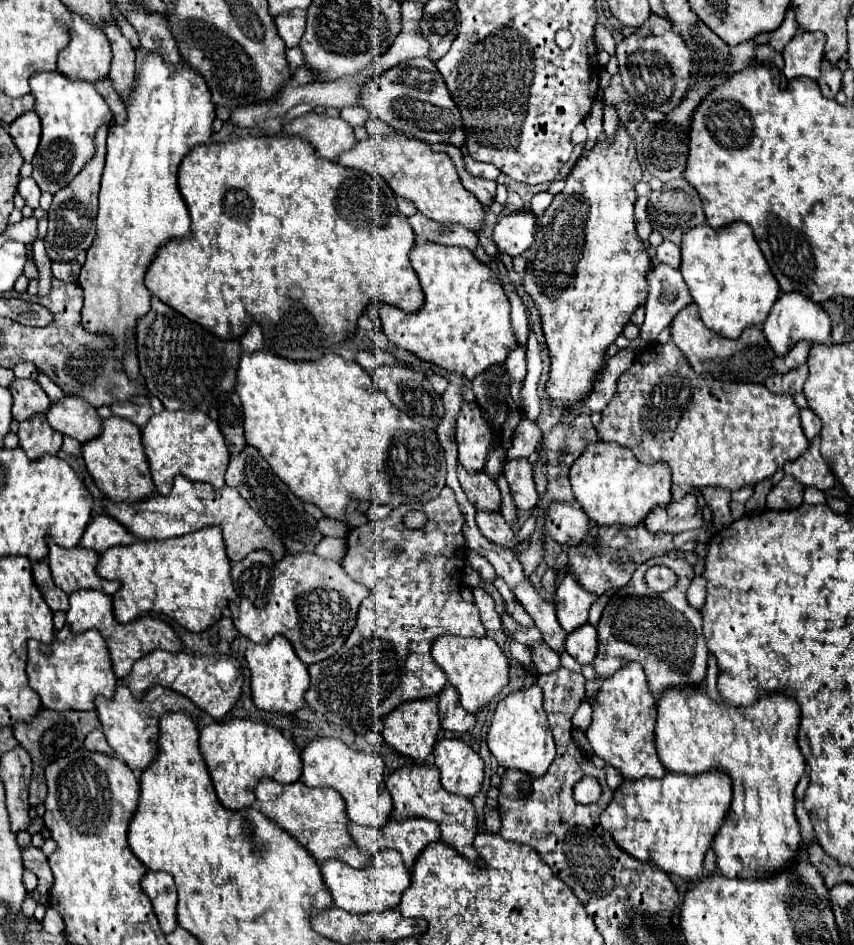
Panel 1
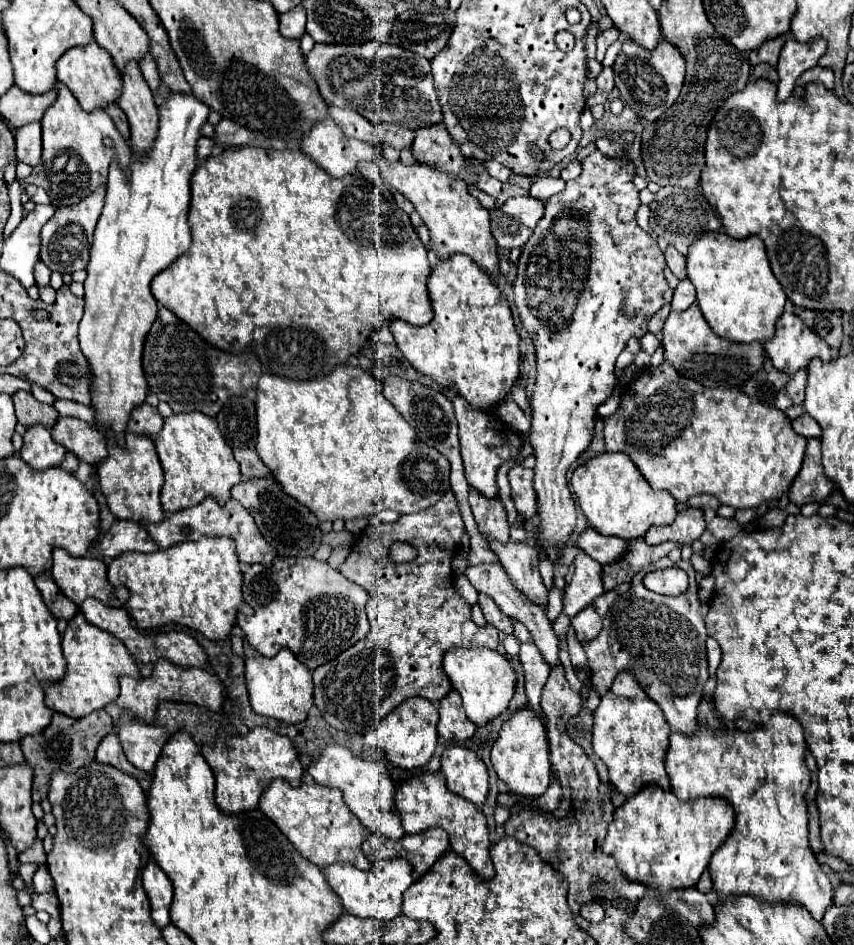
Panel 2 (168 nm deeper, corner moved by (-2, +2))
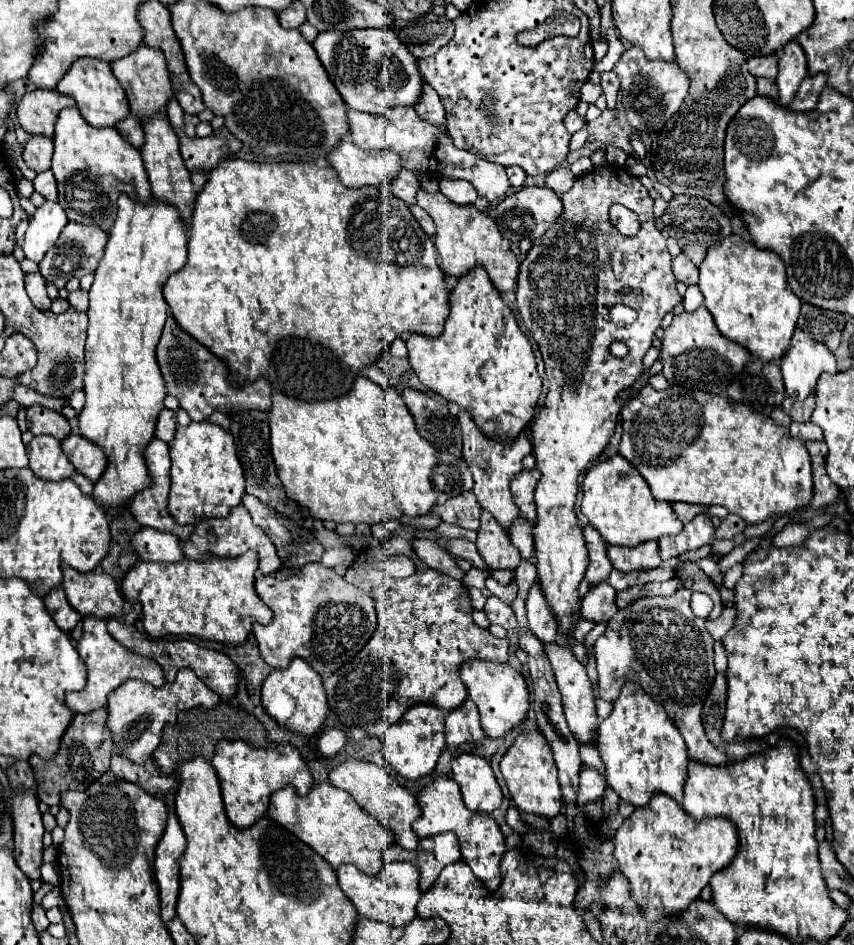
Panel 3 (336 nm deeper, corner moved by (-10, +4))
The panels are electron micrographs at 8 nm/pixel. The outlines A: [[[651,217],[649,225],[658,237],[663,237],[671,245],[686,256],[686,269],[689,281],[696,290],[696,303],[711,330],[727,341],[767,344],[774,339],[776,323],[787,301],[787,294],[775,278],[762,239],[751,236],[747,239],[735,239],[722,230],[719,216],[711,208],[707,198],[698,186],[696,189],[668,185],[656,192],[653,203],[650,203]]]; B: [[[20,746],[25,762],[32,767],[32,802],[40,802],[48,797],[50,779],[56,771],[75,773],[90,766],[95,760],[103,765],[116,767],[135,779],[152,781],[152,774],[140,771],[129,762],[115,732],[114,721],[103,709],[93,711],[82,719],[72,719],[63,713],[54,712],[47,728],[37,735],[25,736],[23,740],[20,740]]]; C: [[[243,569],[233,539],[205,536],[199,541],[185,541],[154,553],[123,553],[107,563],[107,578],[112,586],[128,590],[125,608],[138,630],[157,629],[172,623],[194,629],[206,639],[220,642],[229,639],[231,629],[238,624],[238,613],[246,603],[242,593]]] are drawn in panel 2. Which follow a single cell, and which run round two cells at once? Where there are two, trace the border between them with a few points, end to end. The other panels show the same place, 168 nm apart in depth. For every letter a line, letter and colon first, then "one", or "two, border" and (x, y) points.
A: two, border (721, 230), (711, 231), (697, 238), (688, 247), (686, 256)
B: two, border (114, 731), (109, 732), (96, 746), (96, 759)
C: one

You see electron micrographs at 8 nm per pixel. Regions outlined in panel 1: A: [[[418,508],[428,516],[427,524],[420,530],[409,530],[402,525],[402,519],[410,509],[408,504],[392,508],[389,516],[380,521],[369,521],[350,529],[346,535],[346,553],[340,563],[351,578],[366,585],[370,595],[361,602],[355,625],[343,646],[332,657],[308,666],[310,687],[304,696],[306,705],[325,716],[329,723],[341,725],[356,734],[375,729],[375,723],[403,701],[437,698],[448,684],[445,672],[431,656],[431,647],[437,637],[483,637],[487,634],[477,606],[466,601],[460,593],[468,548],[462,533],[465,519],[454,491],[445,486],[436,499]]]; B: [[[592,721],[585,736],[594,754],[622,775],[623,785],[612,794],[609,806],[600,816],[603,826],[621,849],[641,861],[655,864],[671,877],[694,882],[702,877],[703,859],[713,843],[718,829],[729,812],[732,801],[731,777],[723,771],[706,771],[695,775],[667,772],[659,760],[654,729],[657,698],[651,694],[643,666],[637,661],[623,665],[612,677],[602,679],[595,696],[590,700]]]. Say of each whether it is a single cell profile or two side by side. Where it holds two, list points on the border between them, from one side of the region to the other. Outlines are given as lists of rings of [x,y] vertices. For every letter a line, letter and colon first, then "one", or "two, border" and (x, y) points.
A: one
B: two, border (667, 772), (658, 778), (642, 776), (640, 778), (626, 778), (624, 780)

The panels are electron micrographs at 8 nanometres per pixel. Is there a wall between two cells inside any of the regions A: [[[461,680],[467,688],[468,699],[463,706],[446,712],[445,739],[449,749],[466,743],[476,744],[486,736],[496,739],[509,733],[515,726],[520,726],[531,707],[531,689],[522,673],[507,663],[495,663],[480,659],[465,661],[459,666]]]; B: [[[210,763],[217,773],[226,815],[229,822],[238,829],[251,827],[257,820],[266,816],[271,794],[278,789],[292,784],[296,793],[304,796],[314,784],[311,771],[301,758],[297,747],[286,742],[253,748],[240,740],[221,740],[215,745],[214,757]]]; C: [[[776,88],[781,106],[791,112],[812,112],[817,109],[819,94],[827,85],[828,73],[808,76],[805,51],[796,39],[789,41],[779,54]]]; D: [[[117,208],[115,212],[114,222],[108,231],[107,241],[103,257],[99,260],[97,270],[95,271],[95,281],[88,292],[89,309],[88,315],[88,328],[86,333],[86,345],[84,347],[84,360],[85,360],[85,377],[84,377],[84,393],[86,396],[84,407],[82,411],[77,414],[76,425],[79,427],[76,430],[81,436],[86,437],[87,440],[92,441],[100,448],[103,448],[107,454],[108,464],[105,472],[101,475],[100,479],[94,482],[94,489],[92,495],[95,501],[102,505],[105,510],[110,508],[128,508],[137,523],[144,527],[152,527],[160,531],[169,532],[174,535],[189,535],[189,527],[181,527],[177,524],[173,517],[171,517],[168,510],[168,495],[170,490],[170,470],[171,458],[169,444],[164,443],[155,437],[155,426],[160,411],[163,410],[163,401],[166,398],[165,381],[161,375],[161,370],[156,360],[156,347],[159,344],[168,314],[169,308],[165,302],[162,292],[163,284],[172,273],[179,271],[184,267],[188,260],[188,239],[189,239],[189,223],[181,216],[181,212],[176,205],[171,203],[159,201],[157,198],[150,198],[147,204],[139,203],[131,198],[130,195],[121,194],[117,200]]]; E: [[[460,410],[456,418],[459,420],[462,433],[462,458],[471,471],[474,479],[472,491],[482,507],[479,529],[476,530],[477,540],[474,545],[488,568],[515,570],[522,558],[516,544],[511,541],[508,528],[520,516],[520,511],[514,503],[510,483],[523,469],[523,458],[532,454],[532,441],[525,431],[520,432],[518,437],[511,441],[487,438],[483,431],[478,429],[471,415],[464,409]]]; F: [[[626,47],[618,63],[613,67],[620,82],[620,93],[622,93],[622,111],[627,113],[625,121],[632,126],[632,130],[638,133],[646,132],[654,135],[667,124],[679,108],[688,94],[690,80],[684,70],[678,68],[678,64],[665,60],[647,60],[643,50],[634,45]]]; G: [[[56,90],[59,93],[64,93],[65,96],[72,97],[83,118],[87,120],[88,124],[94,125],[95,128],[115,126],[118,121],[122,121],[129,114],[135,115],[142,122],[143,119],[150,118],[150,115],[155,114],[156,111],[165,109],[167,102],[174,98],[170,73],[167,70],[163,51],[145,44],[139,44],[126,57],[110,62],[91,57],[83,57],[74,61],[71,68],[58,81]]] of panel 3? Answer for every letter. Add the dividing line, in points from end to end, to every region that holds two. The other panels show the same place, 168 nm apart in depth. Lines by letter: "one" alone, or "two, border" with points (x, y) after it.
A: two, border (468, 697), (479, 713), (480, 726), (486, 735)
B: one
C: two, border (808, 76), (800, 83), (794, 97), (786, 107)
D: two, border (154, 436), (143, 448), (150, 483), (141, 488), (127, 506)
E: two, border (482, 509), (484, 508), (507, 530)
F: one
G: two, border (110, 62), (109, 66), (112, 73), (118, 80), (128, 101), (130, 113)

